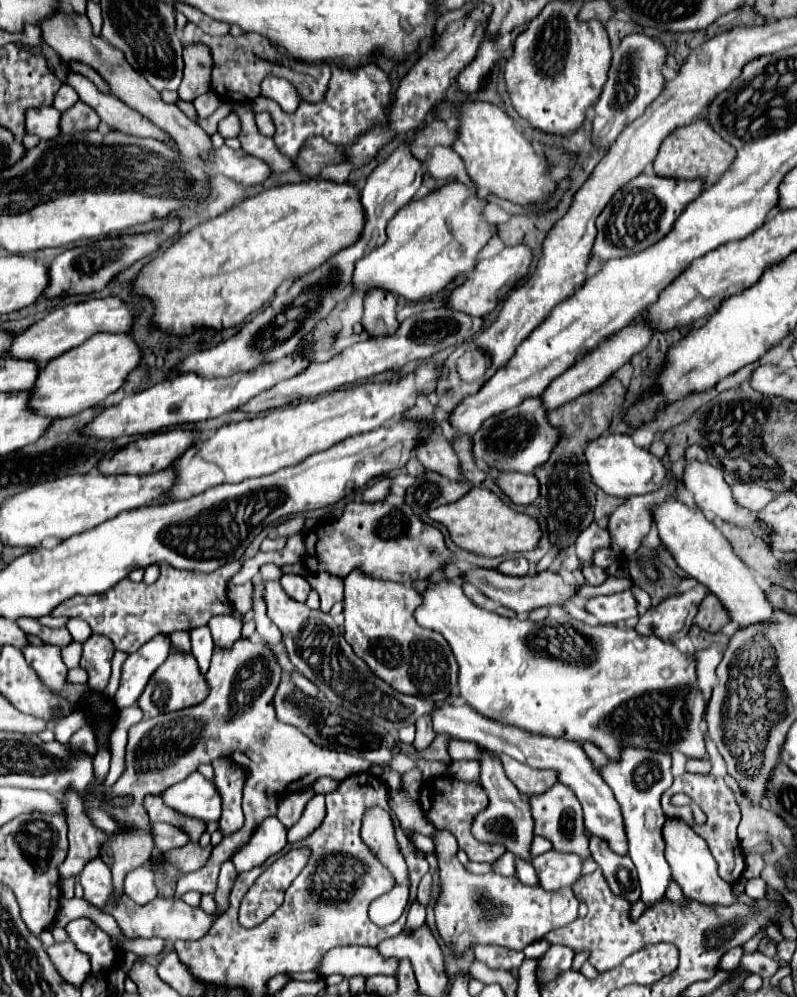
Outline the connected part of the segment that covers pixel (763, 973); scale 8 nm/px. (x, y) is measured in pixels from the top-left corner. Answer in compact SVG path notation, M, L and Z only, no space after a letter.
M754 951L754 953L746 953L742 955L742 961L738 965L738 969L742 971L748 971L748 973L756 973L760 975L764 981L768 981L776 971L778 971L778 963L766 955L762 955L760 951Z

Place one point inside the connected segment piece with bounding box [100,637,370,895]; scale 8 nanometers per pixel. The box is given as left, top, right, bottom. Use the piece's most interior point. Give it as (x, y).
(237, 720)

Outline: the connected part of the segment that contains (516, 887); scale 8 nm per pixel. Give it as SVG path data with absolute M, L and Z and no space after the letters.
M438 831L436 857L440 865L440 893L434 905L436 927L454 955L462 955L472 949L472 945L500 945L522 951L526 945L542 939L548 931L568 925L578 917L578 899L570 887L544 891L522 885L516 877L468 873L468 869L456 861L456 839L448 831Z

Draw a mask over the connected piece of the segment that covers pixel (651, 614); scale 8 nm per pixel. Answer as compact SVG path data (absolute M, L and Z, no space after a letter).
M696 585L686 593L668 597L640 617L636 631L640 635L656 635L662 641L676 641L686 637L698 613L698 605L706 593L708 589L704 585Z

